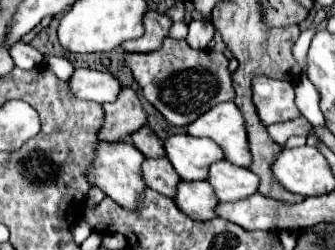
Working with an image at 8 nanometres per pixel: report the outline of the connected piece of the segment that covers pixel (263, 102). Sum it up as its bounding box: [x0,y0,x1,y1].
[252,75,300,125]

